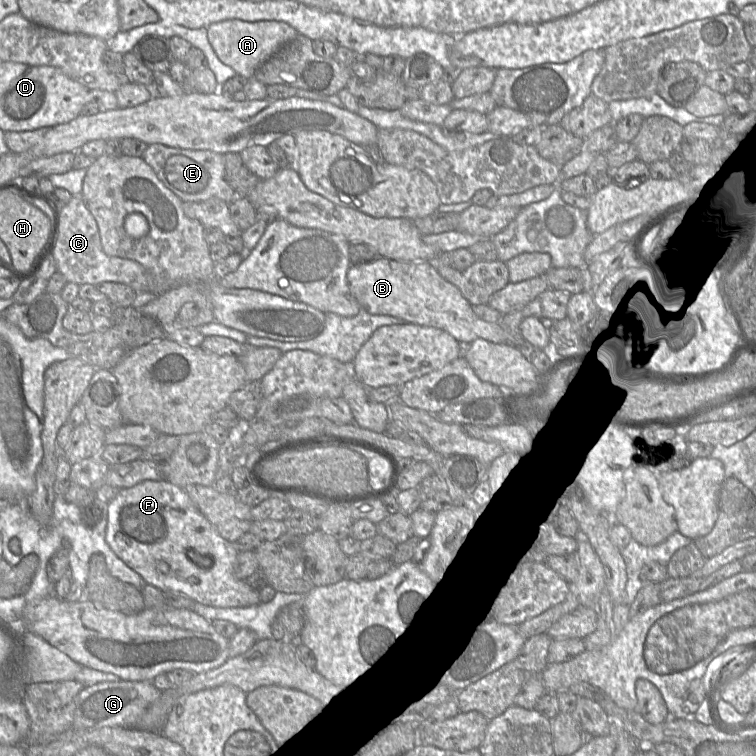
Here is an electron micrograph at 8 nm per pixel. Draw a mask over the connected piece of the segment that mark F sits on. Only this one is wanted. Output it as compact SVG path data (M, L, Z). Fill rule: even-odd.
M164 478L119 490L108 503L105 539L121 560L161 591L179 592L220 608L261 603L259 591L236 577L235 545L218 533L185 489Z

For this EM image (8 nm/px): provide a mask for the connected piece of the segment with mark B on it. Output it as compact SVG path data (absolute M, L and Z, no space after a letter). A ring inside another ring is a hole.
M376 257L370 262L351 265L347 272L350 293L361 308L372 315L388 315L407 323L444 330L458 342L482 338L507 343L507 333L498 322L486 322L473 312L460 290L445 280L429 261L397 261Z

